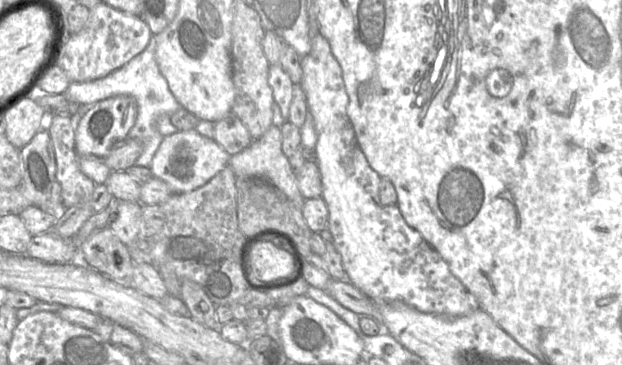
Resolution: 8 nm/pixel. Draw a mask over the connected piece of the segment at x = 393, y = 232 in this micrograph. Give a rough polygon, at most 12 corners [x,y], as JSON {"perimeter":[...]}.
{"perimeter":[[328,41],[299,85],[327,229],[374,302],[447,317],[479,303],[379,198]]}

